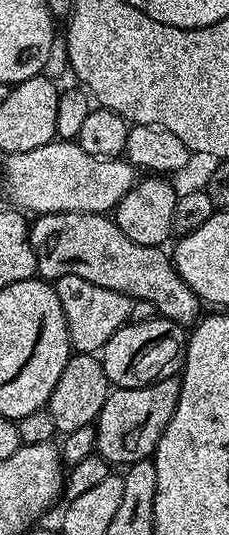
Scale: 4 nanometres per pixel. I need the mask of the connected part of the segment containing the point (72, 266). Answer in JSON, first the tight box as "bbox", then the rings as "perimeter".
{"bbox":[30,213,201,327],"perimeter":[[[41,213],[30,222],[31,246],[37,259],[37,273],[40,278],[53,283],[65,275],[77,275],[77,279],[85,279],[89,283],[97,283],[97,287],[109,287],[109,291],[123,293],[136,301],[148,301],[155,305],[155,312],[160,317],[168,317],[178,321],[184,327],[191,327],[201,316],[199,296],[191,290],[189,283],[181,279],[175,269],[175,262],[157,245],[133,243],[121,227],[115,225],[110,216],[102,213]]]}

